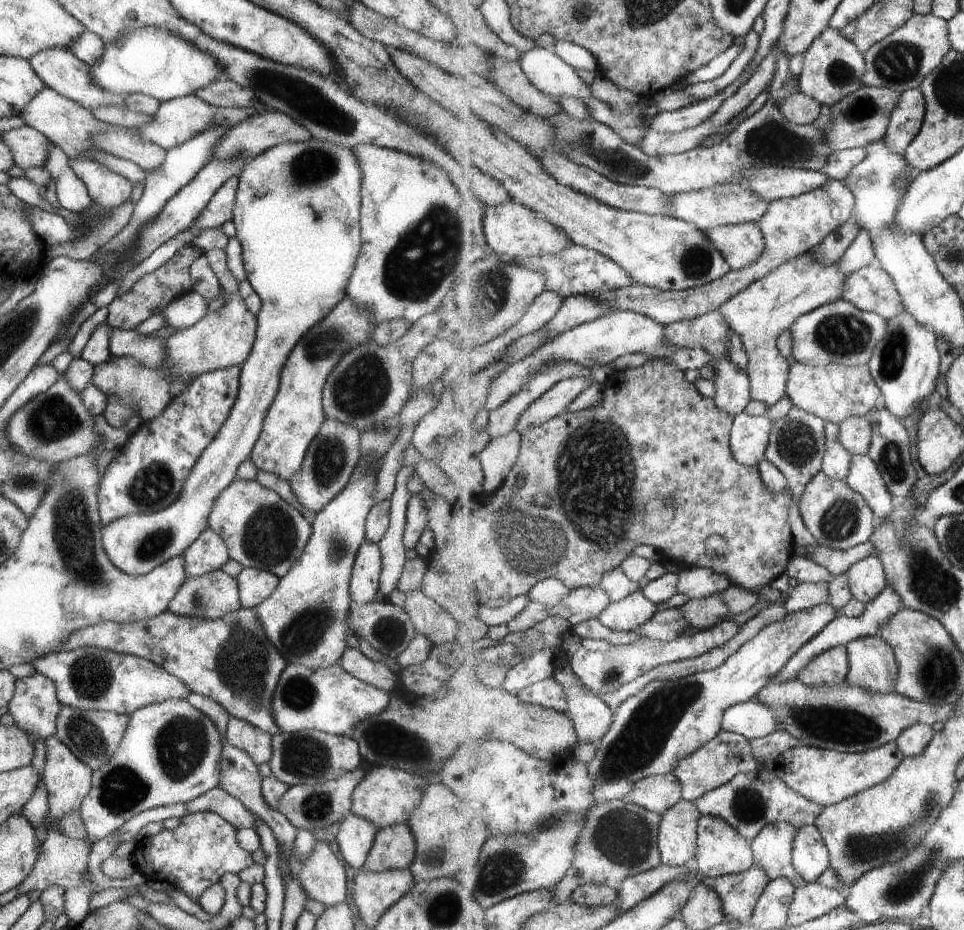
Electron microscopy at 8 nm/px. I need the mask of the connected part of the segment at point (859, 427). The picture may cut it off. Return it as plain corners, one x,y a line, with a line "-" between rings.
849,416
839,424
839,440
852,456
869,454
872,444
872,426
867,417

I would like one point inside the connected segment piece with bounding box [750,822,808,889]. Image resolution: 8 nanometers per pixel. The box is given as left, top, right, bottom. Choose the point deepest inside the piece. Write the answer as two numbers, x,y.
773,849

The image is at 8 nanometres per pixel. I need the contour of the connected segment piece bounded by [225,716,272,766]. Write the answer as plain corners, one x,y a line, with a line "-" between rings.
228,716
225,738
231,746
247,752
256,766
267,762
271,756
272,736
233,716

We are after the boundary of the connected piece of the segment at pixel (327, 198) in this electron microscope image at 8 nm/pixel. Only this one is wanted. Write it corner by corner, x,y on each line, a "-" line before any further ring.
308,138
308,140
303,140
302,142
283,142
282,144
277,144
276,146
266,149
264,152
253,156
245,161
240,172
237,174
237,191
235,194
235,203
232,211
231,221
235,225
235,238
240,243
241,248
241,260
243,270
245,272
245,278
255,294
261,300
261,308
256,315
256,332
255,341
253,342
251,351
247,354
247,358
241,364
239,368
239,379
238,379
238,392
236,393
236,400
229,412
229,416
225,418
225,422
221,424
221,428
217,432
214,440
201,452
199,460
193,464
189,476
185,478
185,484
183,484
183,490
179,494
177,500
166,508
159,510
158,512
151,513
138,513
138,514
125,514
125,516
119,516
107,524
101,526
101,544
103,546
103,551
107,556
107,559
113,564
114,568
125,572
130,576
142,576
147,574
163,564
167,560
174,558
175,556
181,555
199,534
208,528
207,526
207,516
209,515
209,510
213,506
213,500
221,494
221,490
230,484
234,479
235,470
237,466
241,465
241,462
245,458
249,457
251,453
251,448
255,445
255,440
259,437
259,432
261,431
261,422
263,421
263,416
265,416
265,408
269,408
269,402
273,400
275,392
277,392
279,372
281,372
281,366
287,358
287,354
291,352
291,348
297,344
297,340
313,326
317,324
321,318
325,318
327,312
331,312
331,308
345,294
345,288
349,282
351,273
353,272
355,261
357,260
357,254
361,248
361,198
360,198
360,188
361,188
361,170
357,166
355,156
353,156
353,147
345,148
341,144
333,144
333,142
325,142
325,140
317,140
317,138

